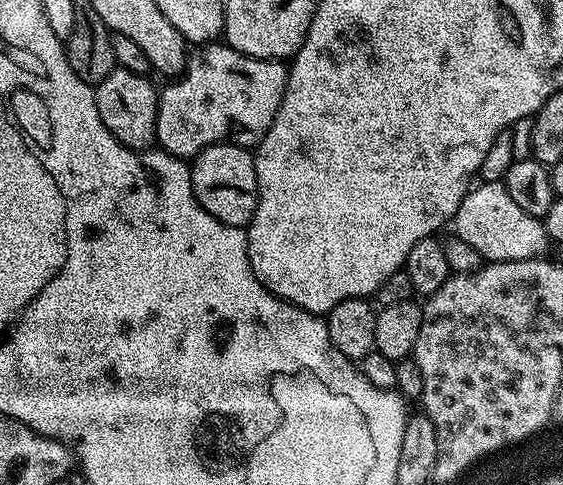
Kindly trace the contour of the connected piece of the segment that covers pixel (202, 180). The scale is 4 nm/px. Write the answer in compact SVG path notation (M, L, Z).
M219 144L203 150L190 166L190 183L198 204L216 220L243 228L250 225L258 203L258 181L254 154L247 147Z

